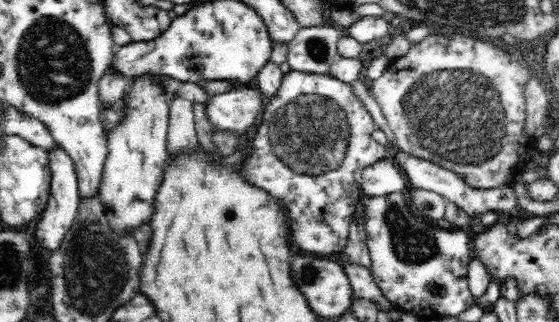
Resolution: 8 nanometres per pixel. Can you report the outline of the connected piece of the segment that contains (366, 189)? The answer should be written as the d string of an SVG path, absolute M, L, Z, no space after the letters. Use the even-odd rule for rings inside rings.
M392 157L377 160L361 172L362 193L368 197L405 193L408 187L407 177Z

